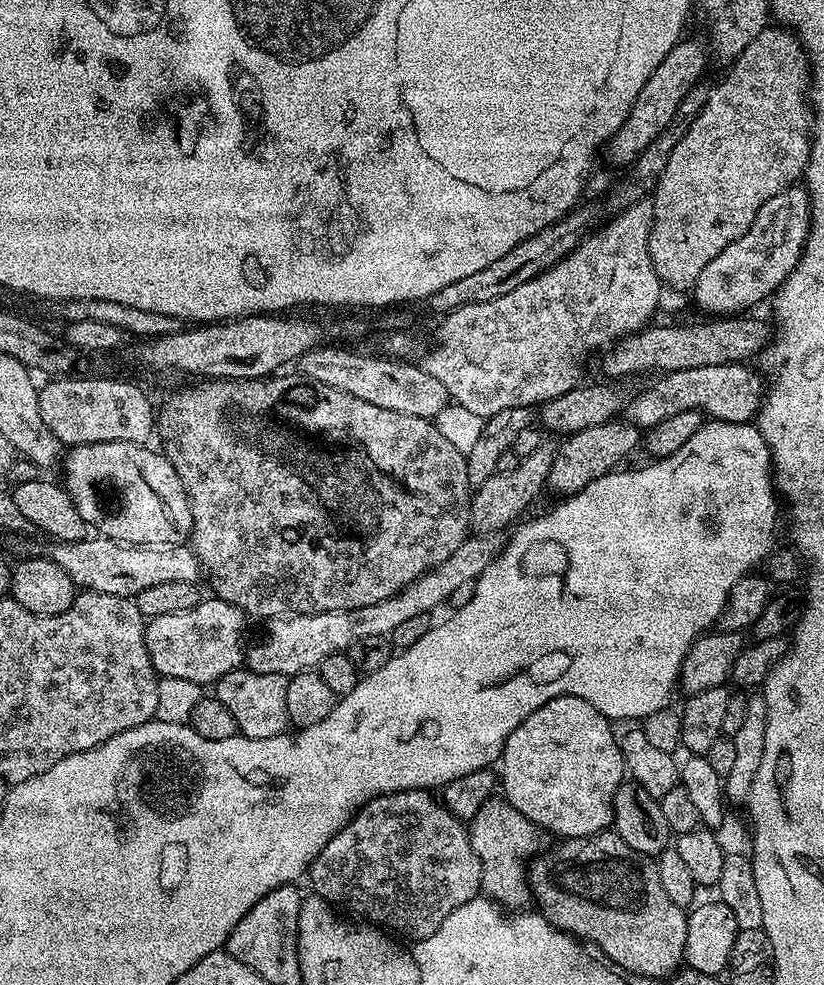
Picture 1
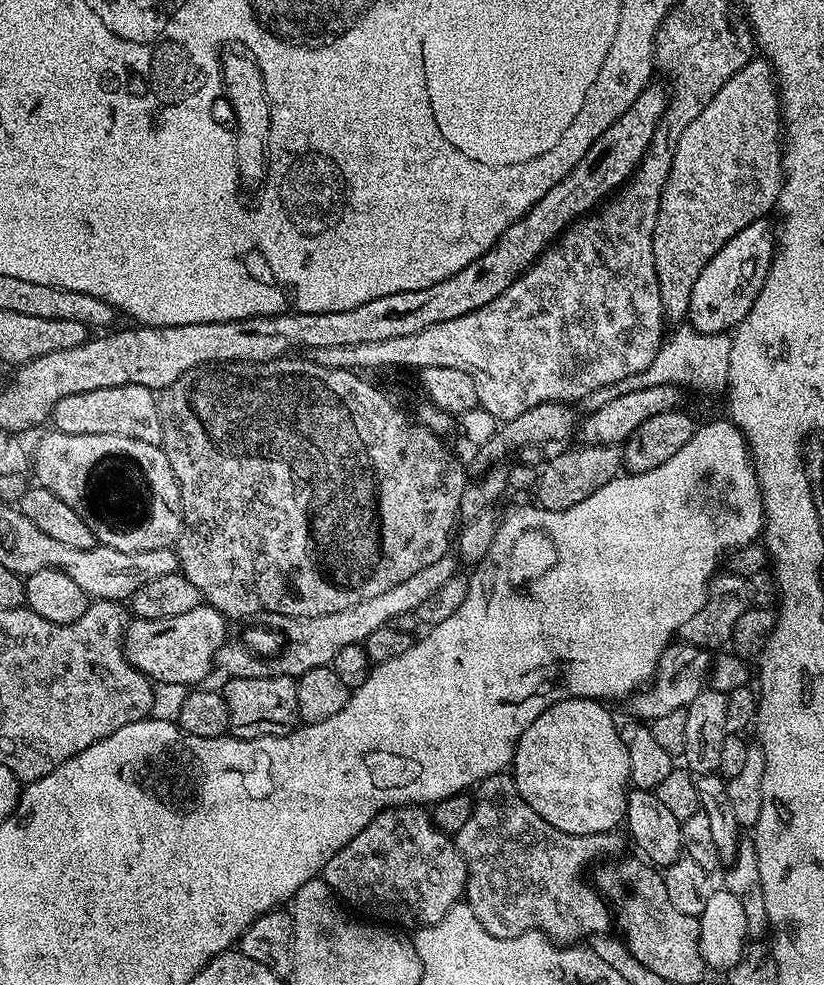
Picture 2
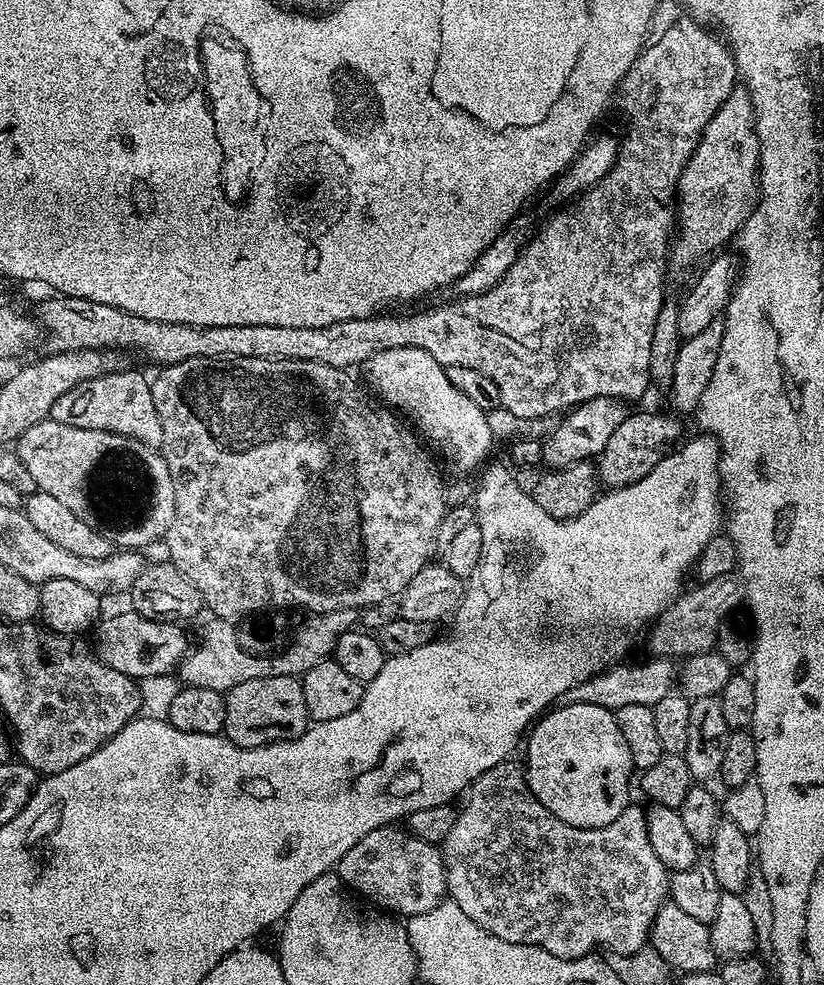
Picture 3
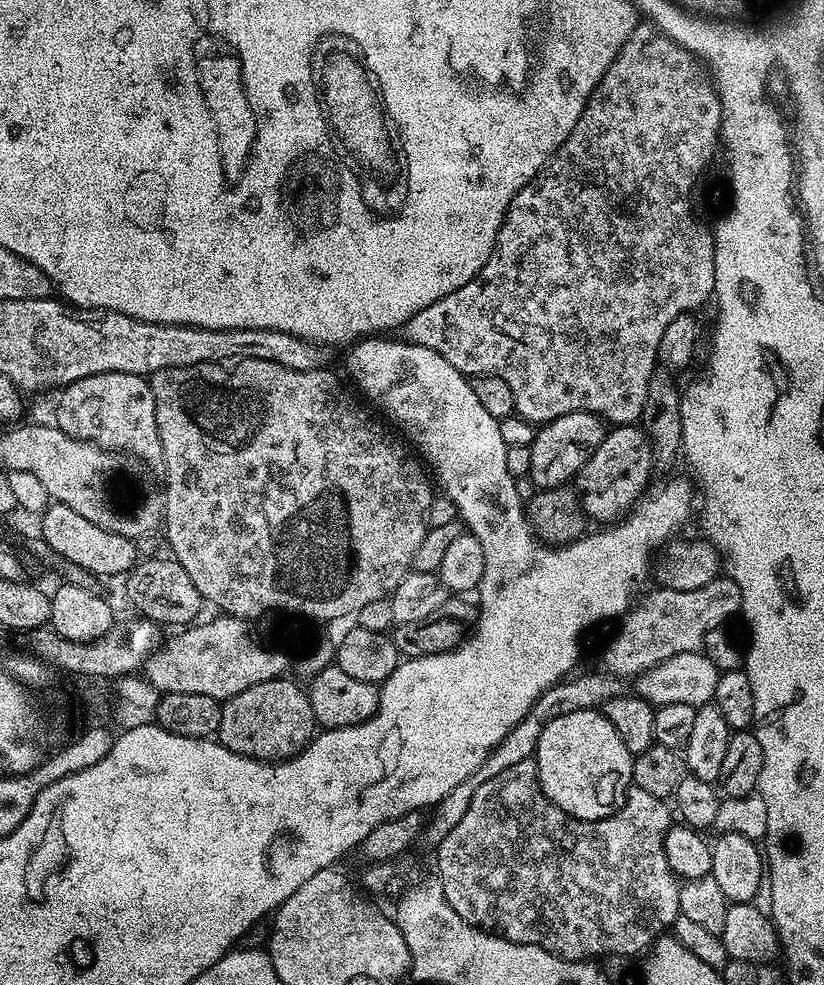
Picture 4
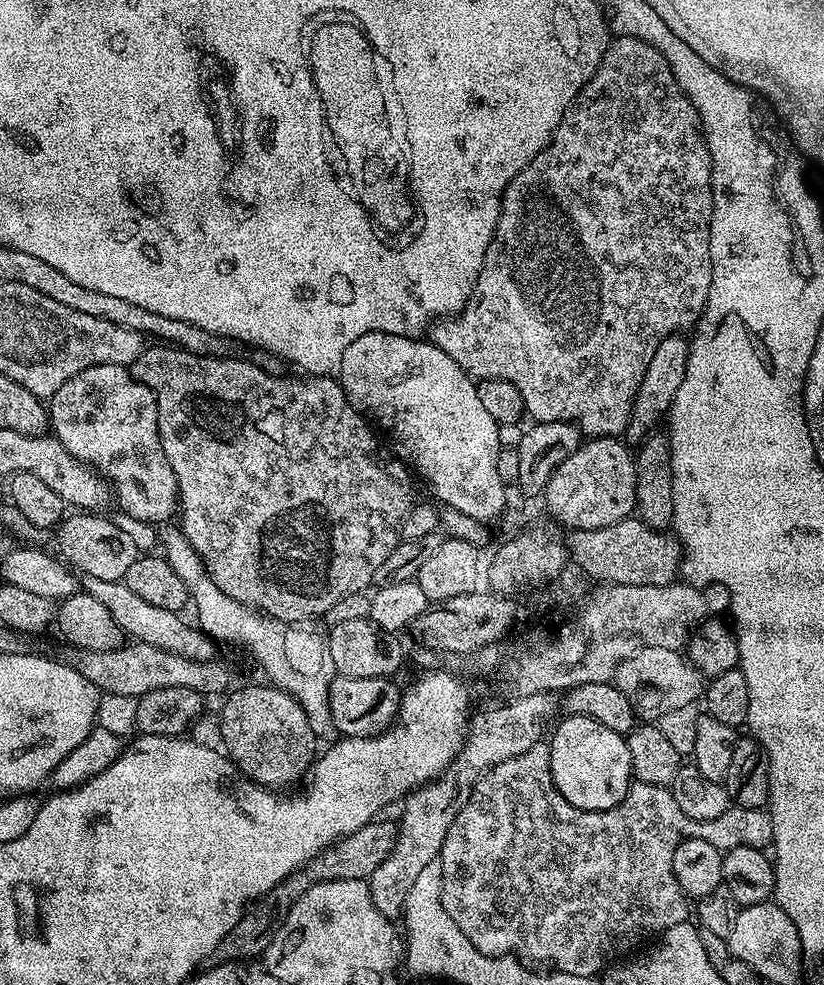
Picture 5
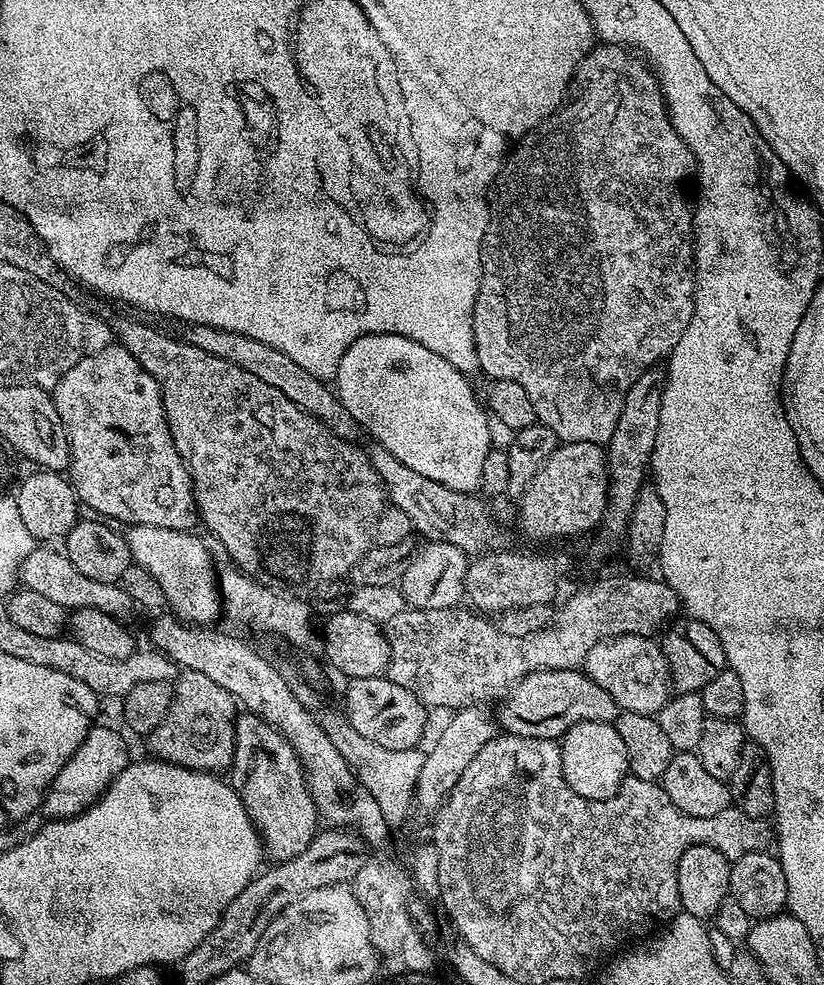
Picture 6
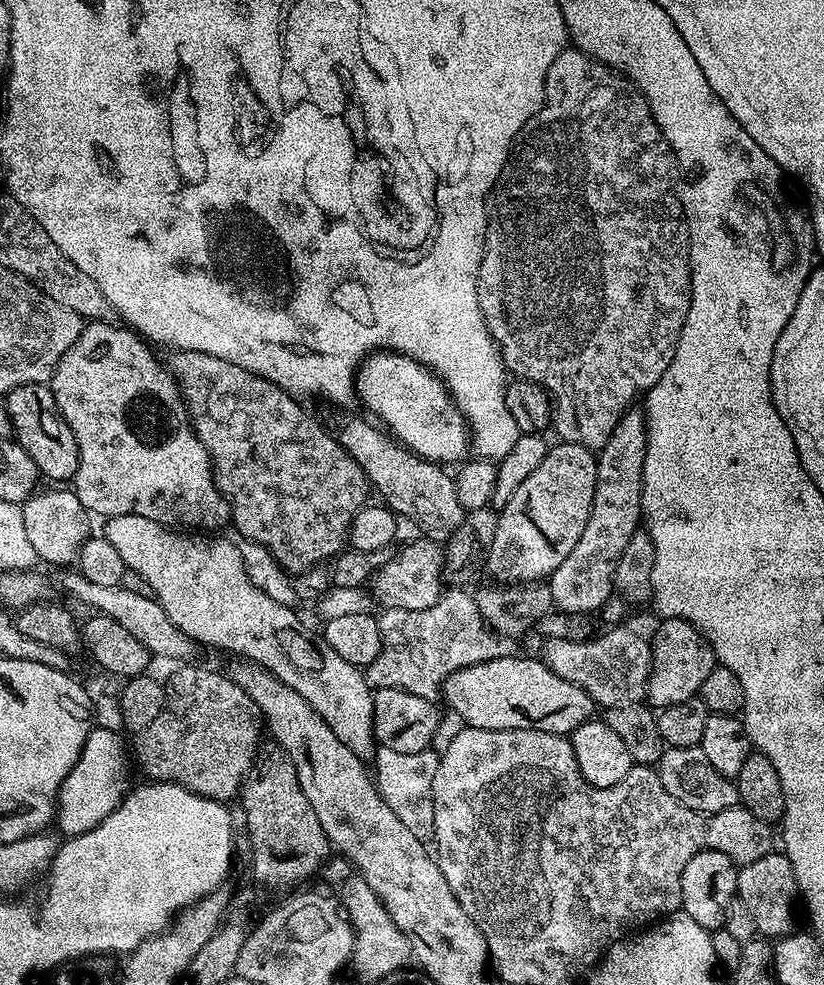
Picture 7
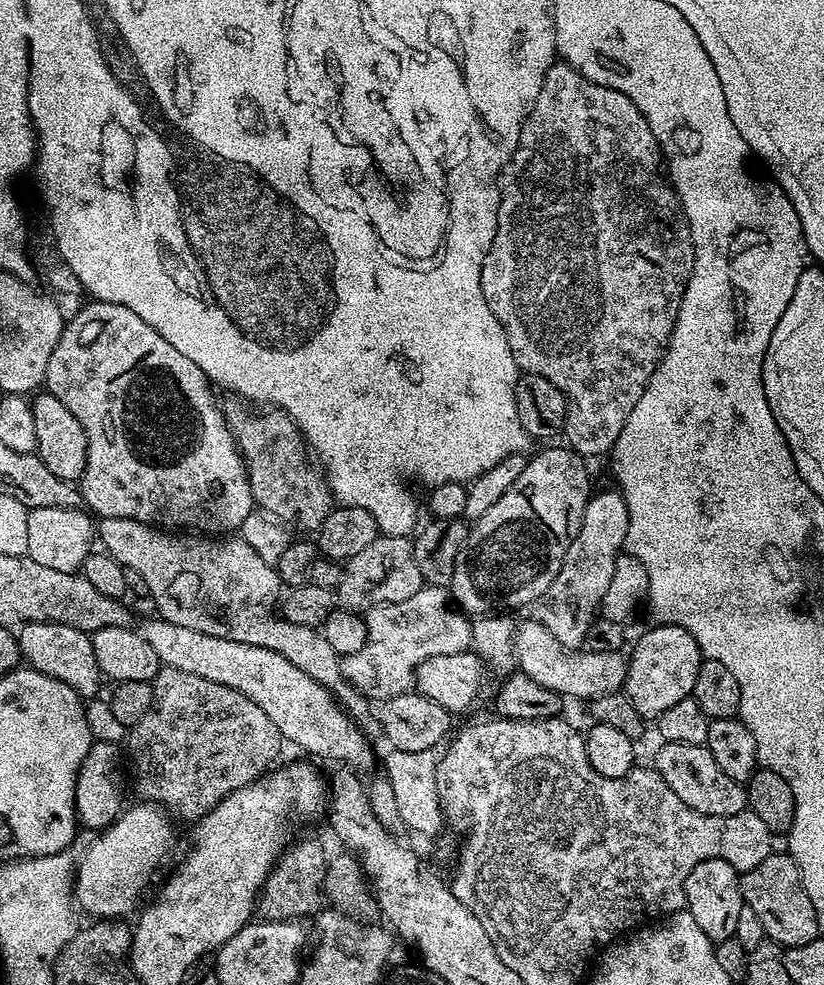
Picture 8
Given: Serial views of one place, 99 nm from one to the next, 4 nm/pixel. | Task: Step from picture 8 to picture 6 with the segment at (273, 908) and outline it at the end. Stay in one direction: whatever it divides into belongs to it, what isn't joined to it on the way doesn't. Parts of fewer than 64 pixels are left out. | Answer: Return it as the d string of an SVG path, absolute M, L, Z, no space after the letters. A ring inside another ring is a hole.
M245 711L236 717L236 749L230 767L230 783L242 798L252 825L260 833L260 839L269 861L289 860L302 854L302 850L310 846L310 842L318 831L318 825L316 825L318 813L312 801L311 792L308 789L308 777L305 775L299 756L292 749L287 738L274 726L250 711Z

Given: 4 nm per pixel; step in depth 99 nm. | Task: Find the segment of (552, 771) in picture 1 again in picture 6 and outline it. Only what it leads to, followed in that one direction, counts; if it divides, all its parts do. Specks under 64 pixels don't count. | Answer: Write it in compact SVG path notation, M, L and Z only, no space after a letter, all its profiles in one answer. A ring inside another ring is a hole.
M578 722L578 726L570 726L570 730L559 741L562 762L564 763L564 777L574 794L582 794L587 800L605 800L616 793L624 777L629 775L628 755L626 746L619 736L615 723L606 722Z

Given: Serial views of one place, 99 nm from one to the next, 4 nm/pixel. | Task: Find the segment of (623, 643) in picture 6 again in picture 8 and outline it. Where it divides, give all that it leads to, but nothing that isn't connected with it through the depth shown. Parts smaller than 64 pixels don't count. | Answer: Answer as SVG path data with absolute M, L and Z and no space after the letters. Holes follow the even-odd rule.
M529 618L525 624L521 623L516 629L516 646L514 649L515 667L523 675L528 676L538 686L546 686L546 690L559 694L561 697L573 696L576 700L591 702L594 698L602 698L602 694L610 694L623 689L626 670L628 669L628 656L623 651L612 653L592 653L587 650L573 650L564 648L546 626L542 626L540 621Z

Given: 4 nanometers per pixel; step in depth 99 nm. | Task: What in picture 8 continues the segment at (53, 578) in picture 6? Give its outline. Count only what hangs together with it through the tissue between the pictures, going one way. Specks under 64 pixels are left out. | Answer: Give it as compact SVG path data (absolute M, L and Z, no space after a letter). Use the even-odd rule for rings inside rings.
M161 618L143 625L142 631L147 642L157 651L162 666L195 674L248 696L270 717L287 743L292 742L314 756L328 757L358 772L373 764L371 741L359 724L344 711L329 689L302 672L282 654L210 636Z

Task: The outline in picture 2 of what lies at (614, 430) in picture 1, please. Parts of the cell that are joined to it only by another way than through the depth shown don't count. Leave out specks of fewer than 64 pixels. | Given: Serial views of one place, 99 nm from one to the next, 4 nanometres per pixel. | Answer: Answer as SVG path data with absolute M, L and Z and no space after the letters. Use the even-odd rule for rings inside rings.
M577 443L577 448L568 448L549 459L539 469L534 496L535 503L546 510L561 512L570 506L578 506L582 498L590 498L594 490L606 486L622 472L622 452L615 444Z

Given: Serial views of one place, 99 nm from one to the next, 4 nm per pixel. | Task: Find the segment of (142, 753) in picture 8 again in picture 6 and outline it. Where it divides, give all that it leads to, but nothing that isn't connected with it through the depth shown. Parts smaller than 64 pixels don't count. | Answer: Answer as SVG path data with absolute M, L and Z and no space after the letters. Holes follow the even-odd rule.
M183 669L173 685L170 710L149 733L151 755L183 768L218 774L227 771L236 749L238 703L228 690L201 672Z

